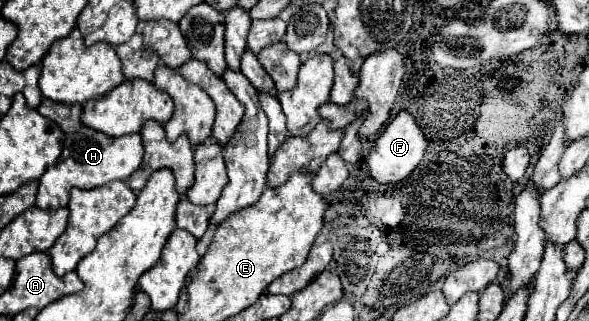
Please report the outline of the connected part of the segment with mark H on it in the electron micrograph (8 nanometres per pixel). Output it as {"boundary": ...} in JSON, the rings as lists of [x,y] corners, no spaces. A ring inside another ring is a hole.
{"boundary":[[[81,126],[77,132],[73,132],[71,136],[65,138],[65,144],[63,144],[63,152],[59,156],[59,160],[49,166],[45,170],[45,174],[41,176],[39,180],[39,192],[37,192],[37,206],[43,208],[43,210],[57,210],[57,208],[65,208],[67,202],[69,202],[69,190],[73,186],[77,188],[97,188],[97,186],[105,186],[113,180],[127,180],[143,162],[143,140],[139,134],[125,134],[125,136],[107,136],[99,130],[93,130],[93,128],[87,128],[87,126]]]}

